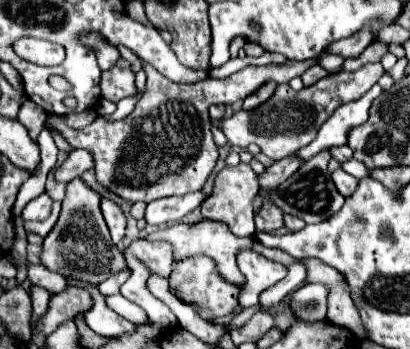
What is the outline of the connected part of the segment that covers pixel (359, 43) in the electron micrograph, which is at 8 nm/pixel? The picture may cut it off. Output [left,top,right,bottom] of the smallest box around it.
[326,24,372,58]

